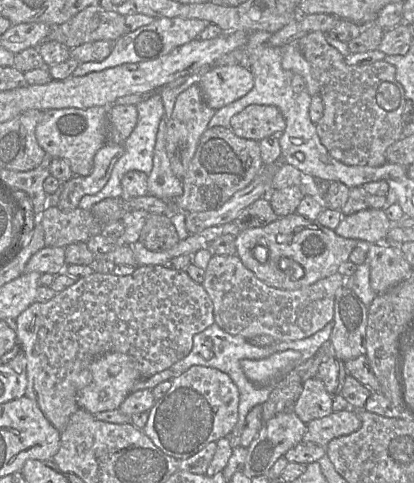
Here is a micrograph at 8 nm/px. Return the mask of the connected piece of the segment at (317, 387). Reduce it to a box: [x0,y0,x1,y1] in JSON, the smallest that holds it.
[294,377,332,424]

